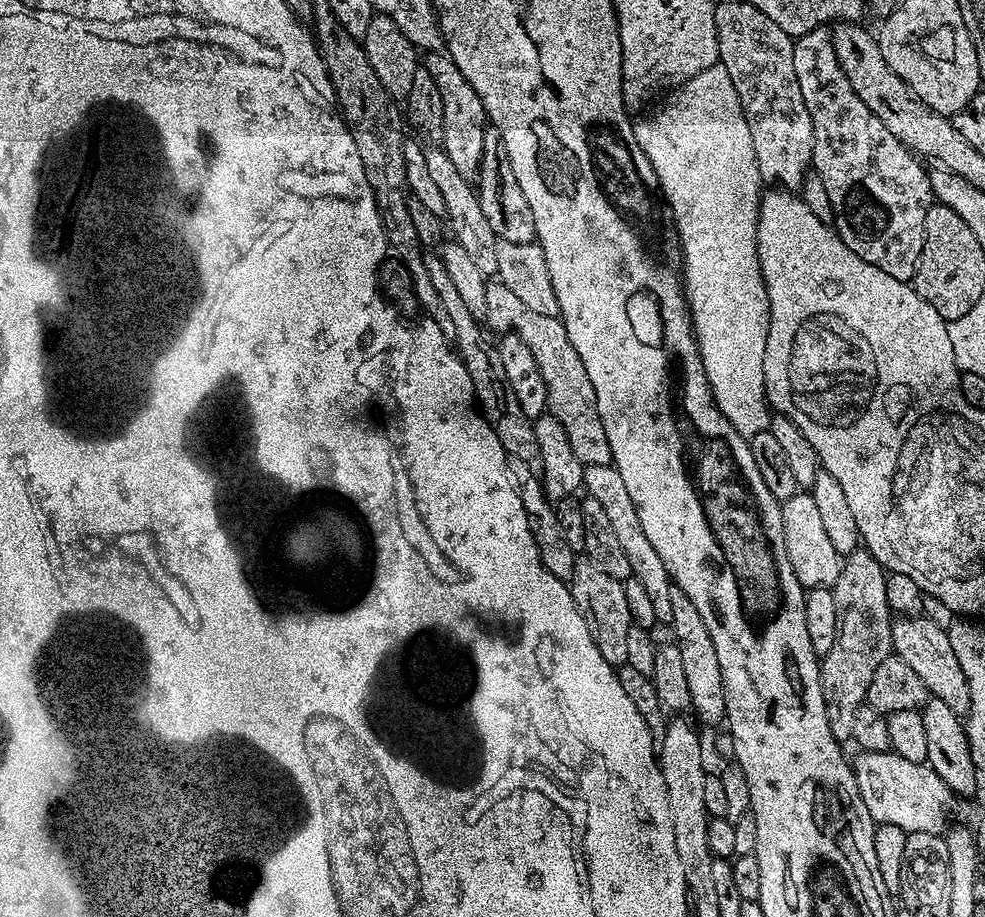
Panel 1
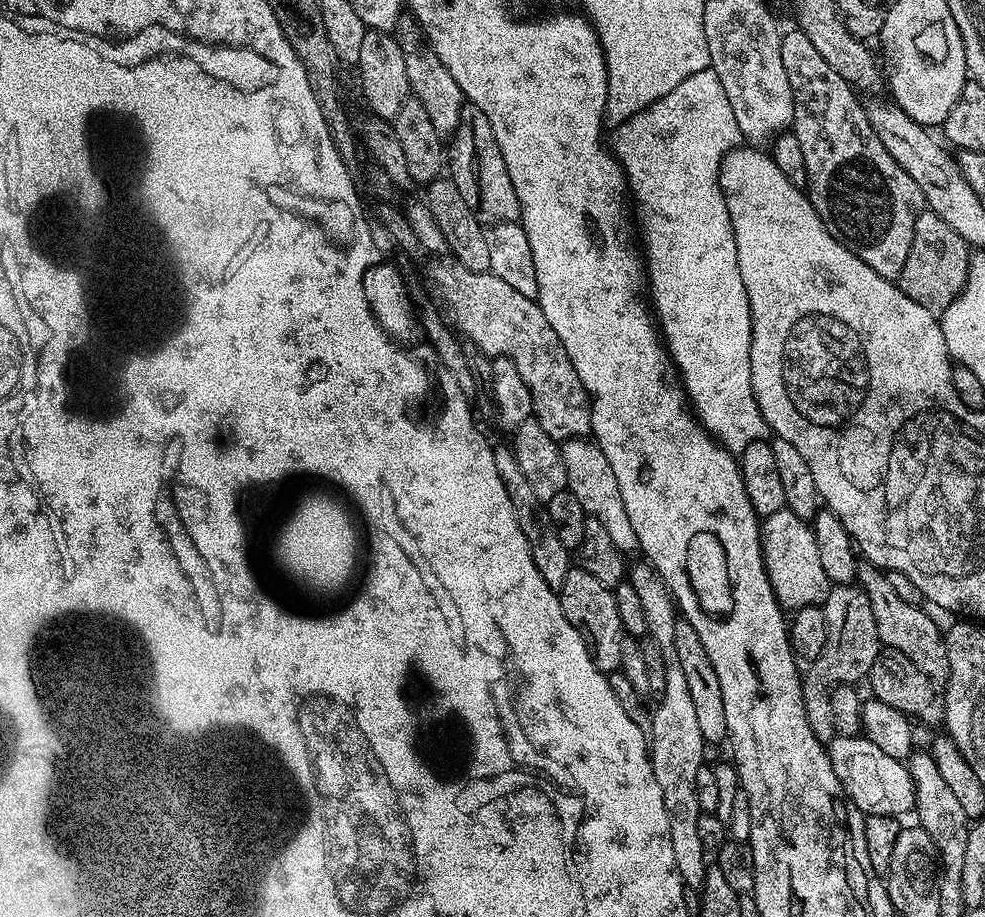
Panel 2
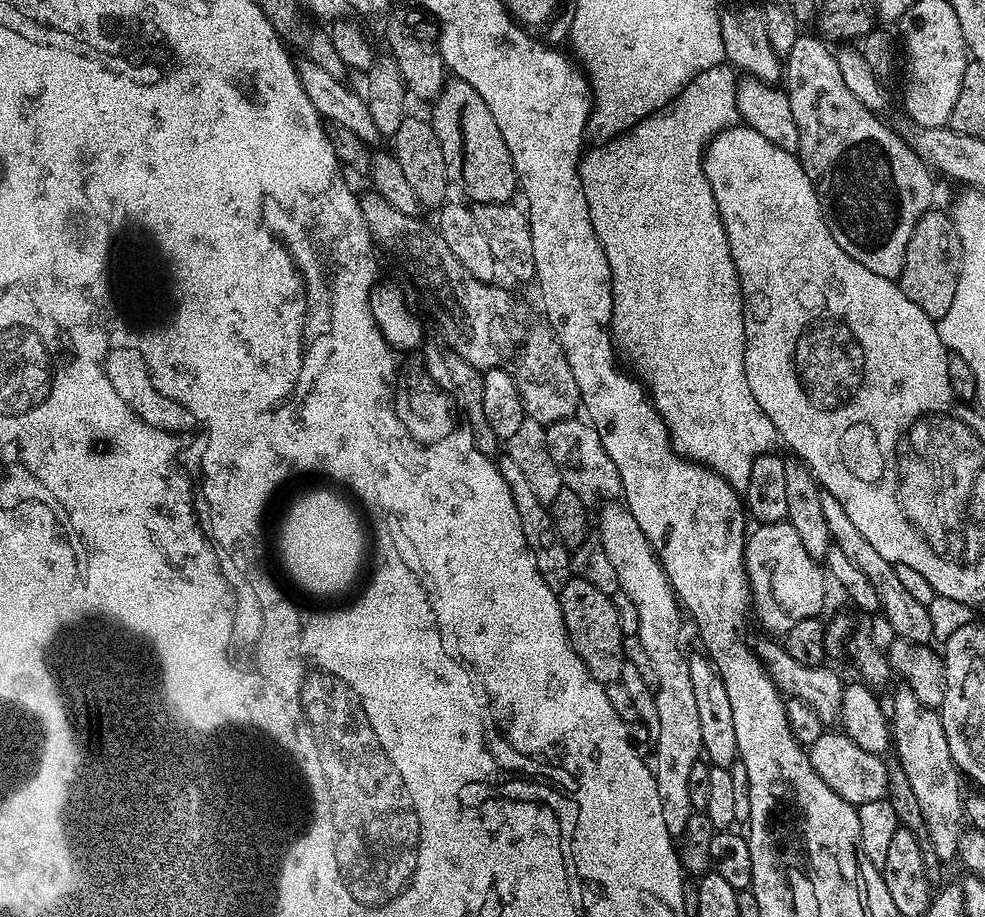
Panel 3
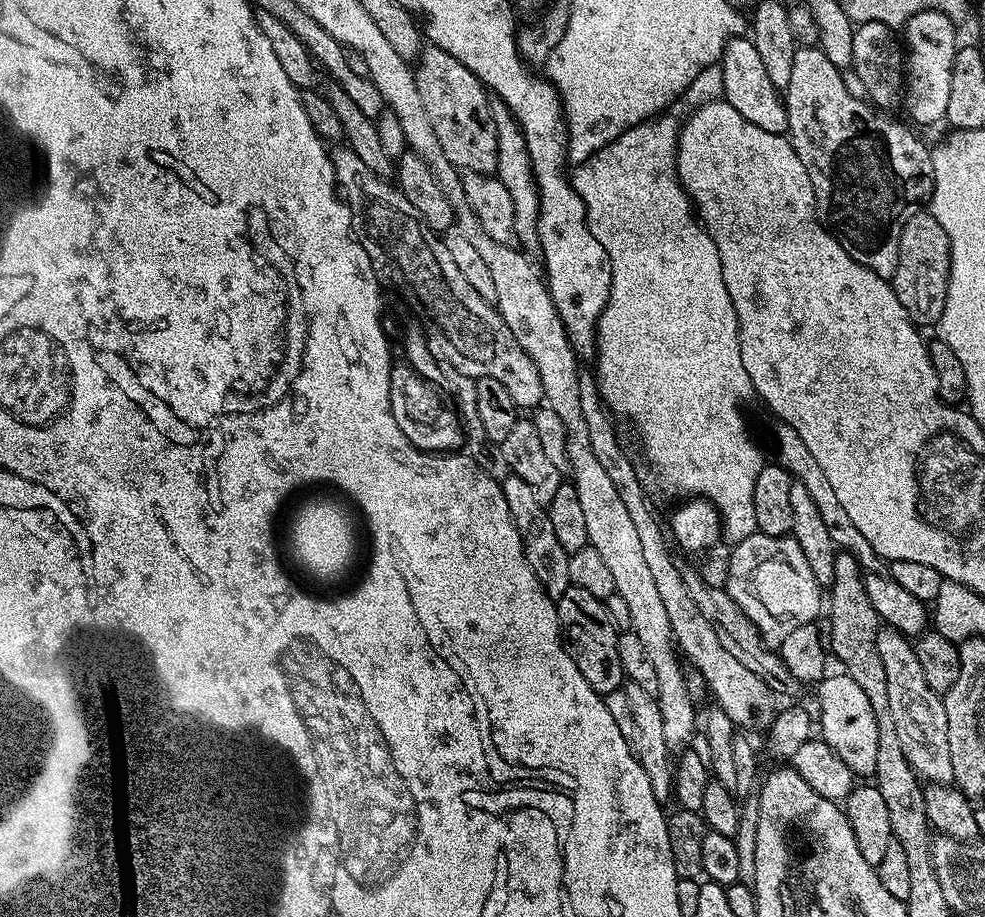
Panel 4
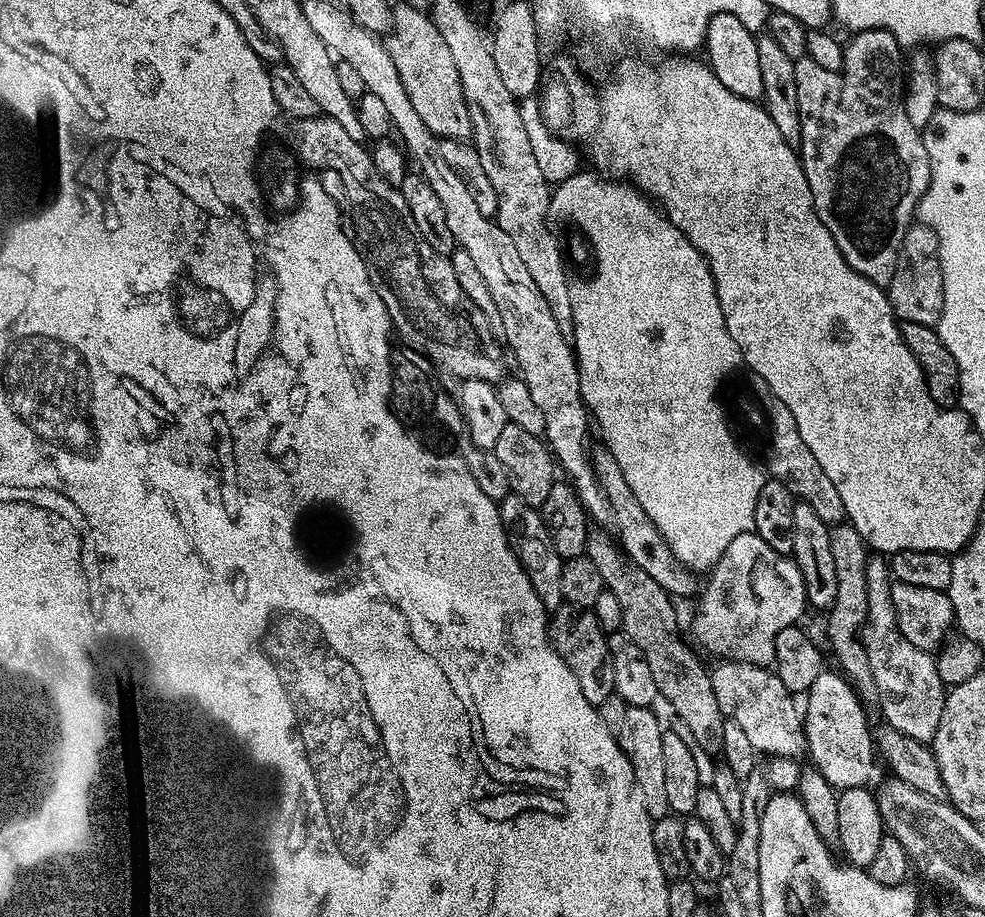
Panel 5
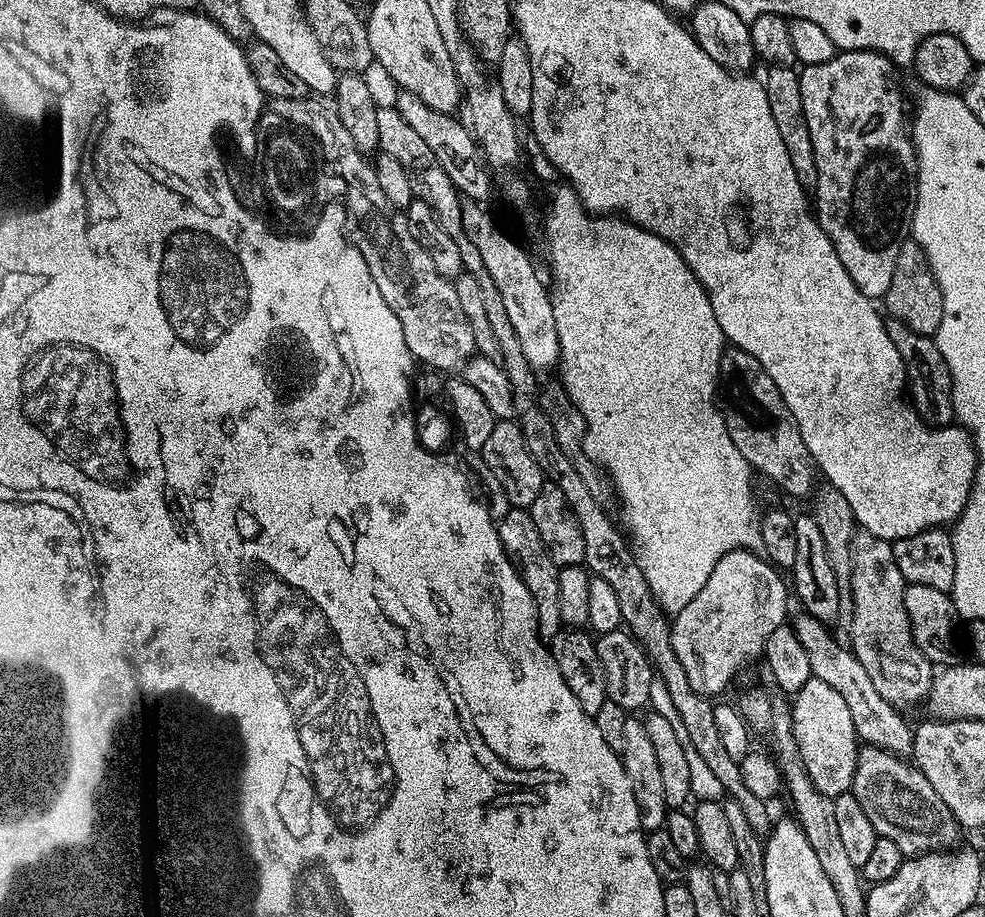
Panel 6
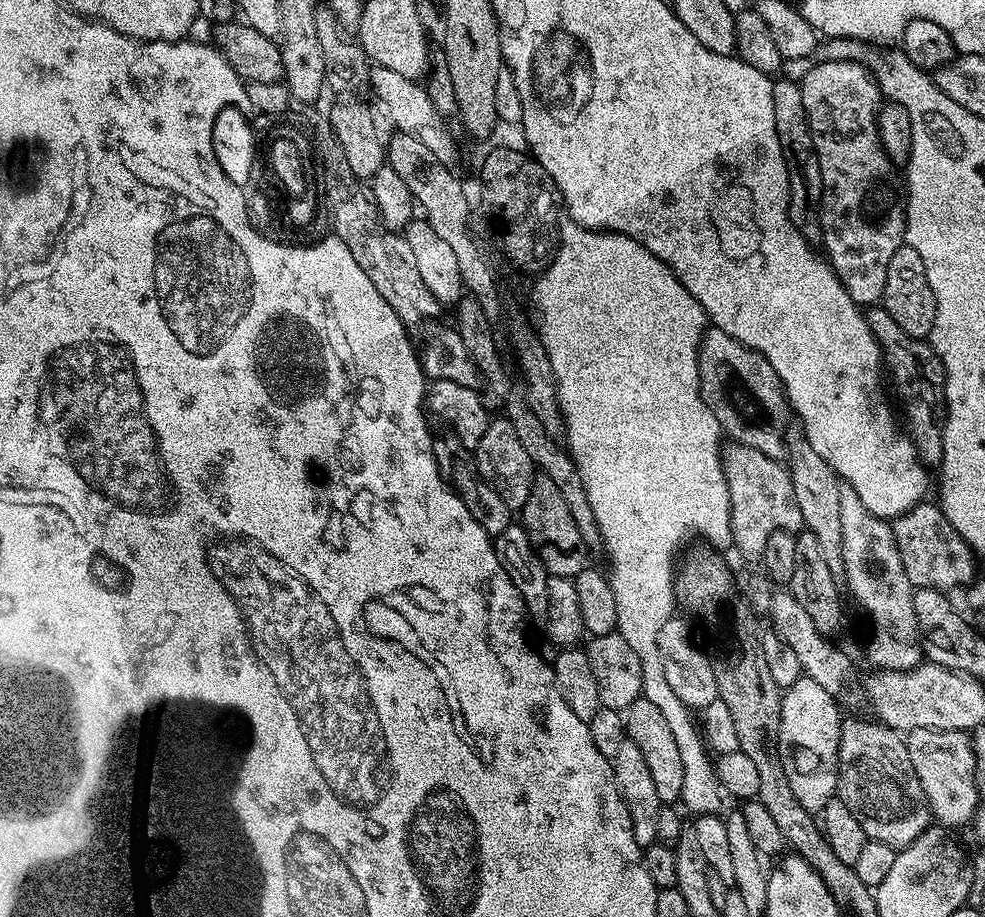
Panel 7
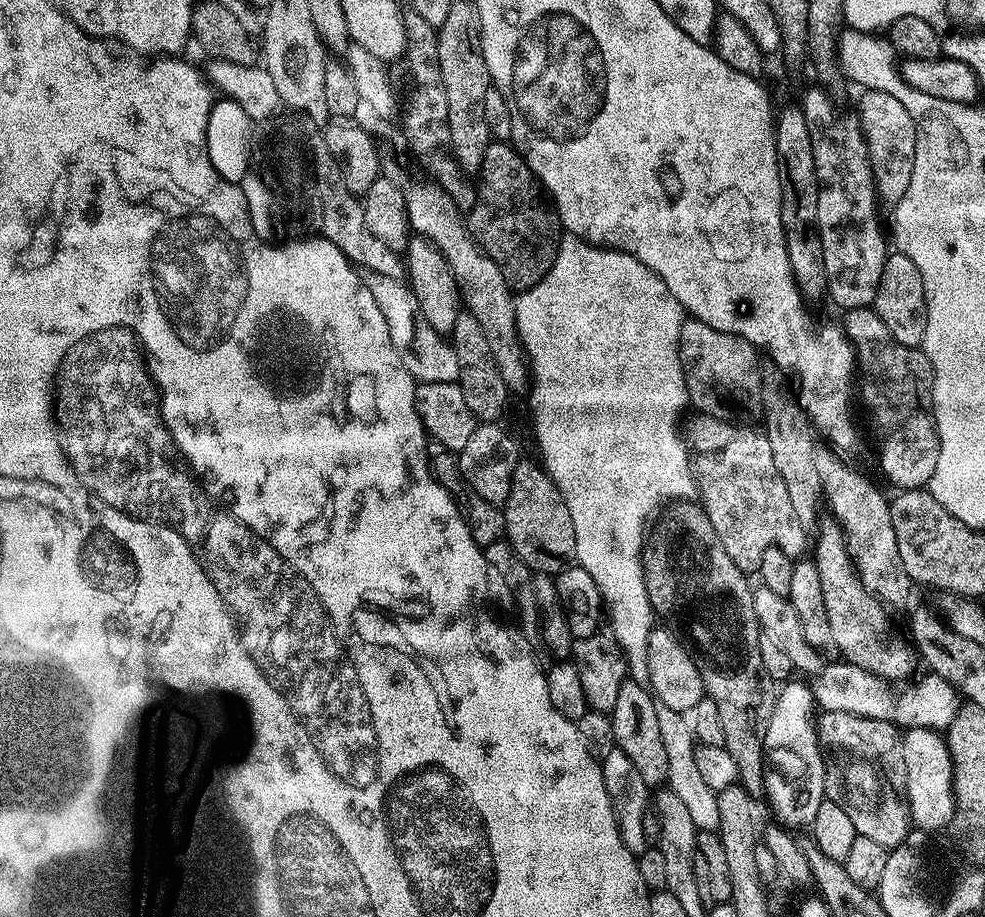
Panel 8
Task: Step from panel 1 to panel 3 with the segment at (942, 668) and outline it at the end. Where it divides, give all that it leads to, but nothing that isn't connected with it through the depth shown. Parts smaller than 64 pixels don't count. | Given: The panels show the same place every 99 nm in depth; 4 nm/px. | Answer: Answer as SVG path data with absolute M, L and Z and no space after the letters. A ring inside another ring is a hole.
M821 491L820 497L822 515L826 517L826 526L832 535L833 545L842 550L842 554L846 554L846 558L854 562L854 566L858 566L858 570L862 570L862 574L866 574L866 578L876 587L876 592L880 596L879 611L884 612L889 626L896 631L895 635L901 640L909 640L910 643L928 644L933 639L933 634L927 607L914 602L914 598L910 598L910 594L902 590L902 586L896 581L894 565L886 558L882 558L882 554L878 554L878 550L874 550L874 546L870 546L866 538L862 538L854 522L850 522L850 518L847 517L846 510L842 510L842 502L838 502L838 498L825 491Z

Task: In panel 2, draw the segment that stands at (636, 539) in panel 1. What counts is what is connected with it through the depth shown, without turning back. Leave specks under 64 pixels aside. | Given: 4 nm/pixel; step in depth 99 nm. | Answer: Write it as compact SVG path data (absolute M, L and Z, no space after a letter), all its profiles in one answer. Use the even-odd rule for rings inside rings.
M573 438L563 441L559 449L566 466L567 491L572 492L578 502L582 502L584 511L591 519L606 526L610 542L614 542L621 553L634 552L638 546L634 526L630 526L630 518L626 518L626 506L622 506L622 490L618 490L618 478L614 478L614 470L610 470L610 462L606 462L606 454L602 454L600 445L588 438Z

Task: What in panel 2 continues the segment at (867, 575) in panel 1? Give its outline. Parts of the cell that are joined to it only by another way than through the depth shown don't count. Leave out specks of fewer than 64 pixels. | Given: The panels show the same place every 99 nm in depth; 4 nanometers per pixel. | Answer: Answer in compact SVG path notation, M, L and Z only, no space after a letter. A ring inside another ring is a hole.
M855 583L837 584L829 587L822 607L826 618L826 646L822 657L824 672L837 685L859 685L859 680L867 677L878 660L882 647L870 598Z

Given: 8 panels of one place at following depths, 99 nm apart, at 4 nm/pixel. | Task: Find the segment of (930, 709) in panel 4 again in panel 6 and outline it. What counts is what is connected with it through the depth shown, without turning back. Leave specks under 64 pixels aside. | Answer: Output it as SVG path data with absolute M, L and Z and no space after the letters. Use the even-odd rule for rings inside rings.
M857 531L852 543L852 641L850 647L858 662L866 674L870 674L870 682L874 682L878 694L886 698L893 708L904 709L904 706L916 704L925 699L932 688L934 665L927 660L918 650L916 639L912 636L912 623L906 614L906 602L904 601L904 590L906 581L902 570L898 570L898 562L894 562L892 544L887 540L878 538L870 532Z

